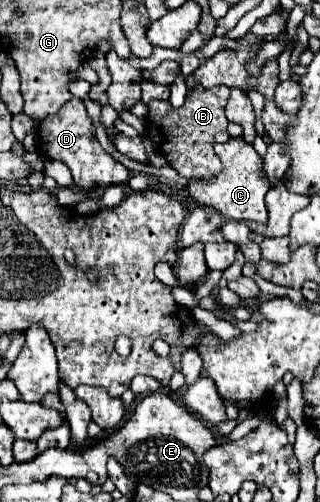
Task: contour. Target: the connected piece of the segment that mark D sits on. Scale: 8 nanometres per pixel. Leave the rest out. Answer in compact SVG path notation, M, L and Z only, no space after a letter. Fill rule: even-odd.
M71 98L57 114L39 122L39 150L51 160L61 160L63 164L67 164L73 174L75 186L85 192L93 188L107 188L113 184L125 184L129 178L129 170L99 146L91 130L93 124L85 112L85 104L79 98Z

